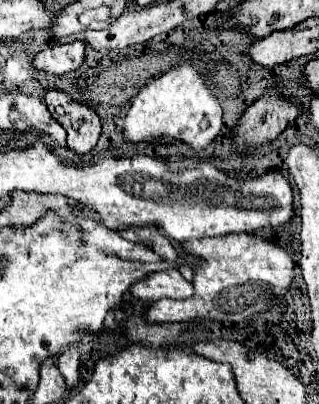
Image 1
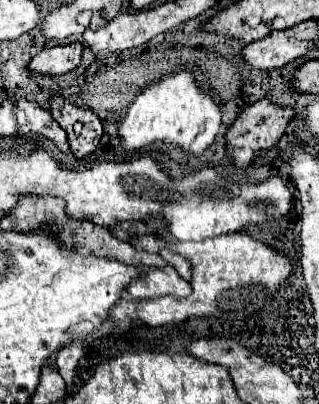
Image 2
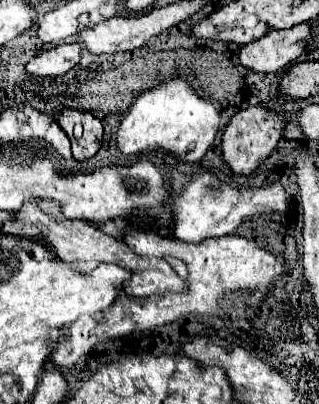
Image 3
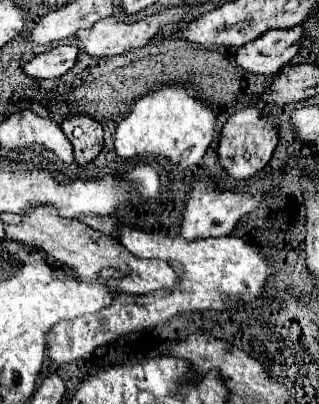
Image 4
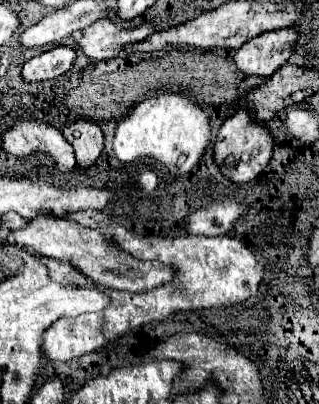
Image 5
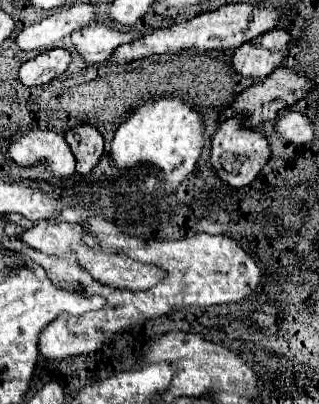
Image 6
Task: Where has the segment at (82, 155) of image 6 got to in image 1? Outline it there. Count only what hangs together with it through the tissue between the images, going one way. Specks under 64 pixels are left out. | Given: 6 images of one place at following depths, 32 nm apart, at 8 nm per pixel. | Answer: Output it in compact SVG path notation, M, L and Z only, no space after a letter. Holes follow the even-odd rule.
M58 88L46 90L44 102L50 114L66 130L68 148L74 150L76 154L88 154L96 146L98 136L100 136L102 124L100 124L98 114L92 108L72 100L70 94Z

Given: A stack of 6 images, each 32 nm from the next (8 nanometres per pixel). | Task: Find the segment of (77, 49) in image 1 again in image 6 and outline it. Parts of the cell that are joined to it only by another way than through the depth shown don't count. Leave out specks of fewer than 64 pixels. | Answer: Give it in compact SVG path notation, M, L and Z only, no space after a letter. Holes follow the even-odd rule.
M54 48L54 50L42 52L36 58L22 64L20 80L26 86L38 86L38 84L50 82L52 78L68 70L70 60L72 60L72 52L66 48Z

